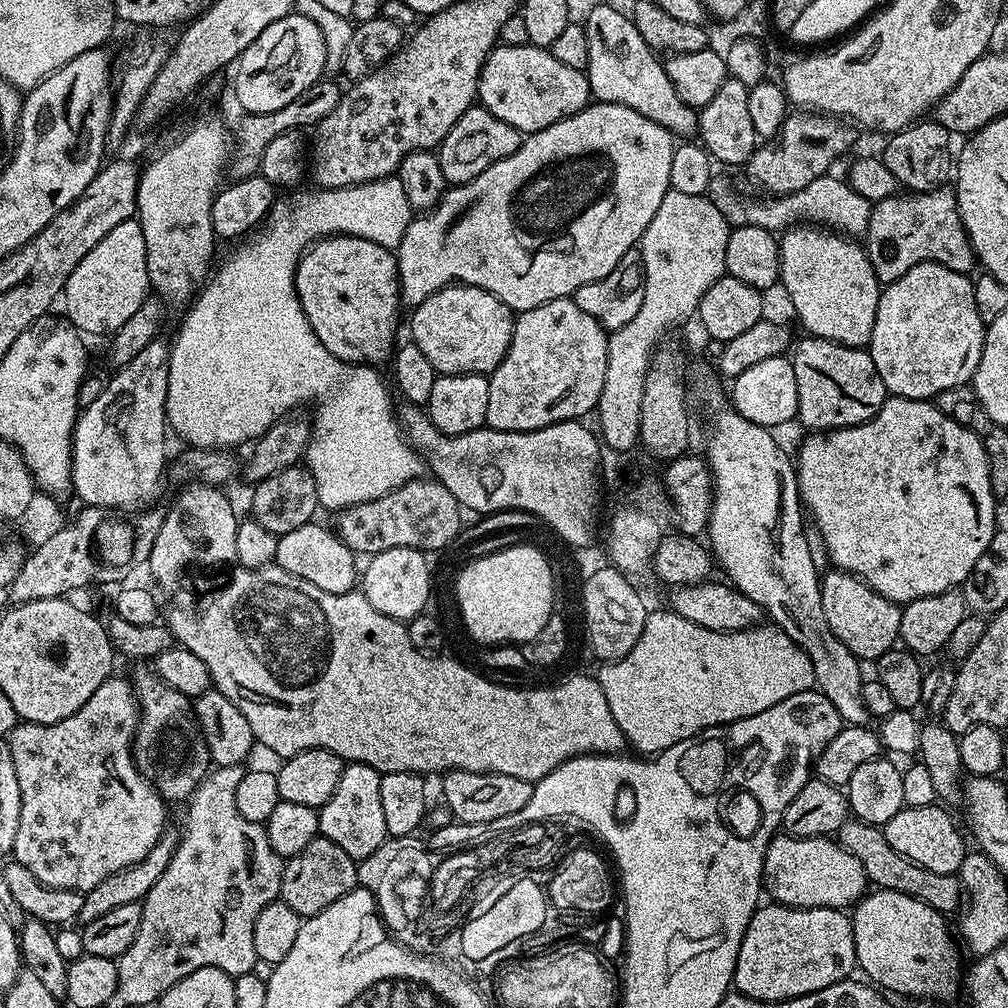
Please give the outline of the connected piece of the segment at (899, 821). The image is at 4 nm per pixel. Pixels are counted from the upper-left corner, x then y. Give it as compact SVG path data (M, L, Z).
M939 803L930 806L904 806L882 825L886 842L898 850L910 862L922 866L926 870L934 870L934 874L956 874L962 866L962 858L966 851L964 840L952 821L952 816Z

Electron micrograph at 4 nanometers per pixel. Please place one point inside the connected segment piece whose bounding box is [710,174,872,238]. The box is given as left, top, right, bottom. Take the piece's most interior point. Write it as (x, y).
(828, 201)

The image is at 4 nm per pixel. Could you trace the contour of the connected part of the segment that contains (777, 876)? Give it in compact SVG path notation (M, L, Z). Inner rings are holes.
M777 834L772 837L764 855L763 887L775 903L786 907L848 910L865 895L869 884L862 862L827 836L802 838Z

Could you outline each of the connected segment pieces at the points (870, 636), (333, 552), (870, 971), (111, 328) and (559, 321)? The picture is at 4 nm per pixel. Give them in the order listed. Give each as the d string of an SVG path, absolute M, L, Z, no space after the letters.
M825 571L820 581L822 611L826 614L826 622L830 622L830 630L834 630L838 642L853 652L857 660L879 661L882 654L897 647L900 639L901 605L892 600L883 600L871 586L848 572L831 571Z
M313 522L298 526L298 530L290 530L290 534L280 537L275 567L298 578L306 578L306 582L318 586L318 590L326 590L326 594L346 594L358 584L356 560L357 553L351 552L331 527L323 528L319 522Z
M872 890L855 905L850 919L856 964L873 985L888 994L897 992L933 1002L961 995L961 949L941 913L901 892Z
M139 219L118 222L70 274L62 293L63 311L67 319L81 333L92 336L104 336L119 330L142 306L150 294L148 271L146 270L146 238L142 238L142 226Z
M575 299L551 300L515 317L512 341L502 362L488 376L490 402L486 402L487 427L499 432L533 432L563 420L580 420L597 407L606 381L609 333L586 310L578 310Z

